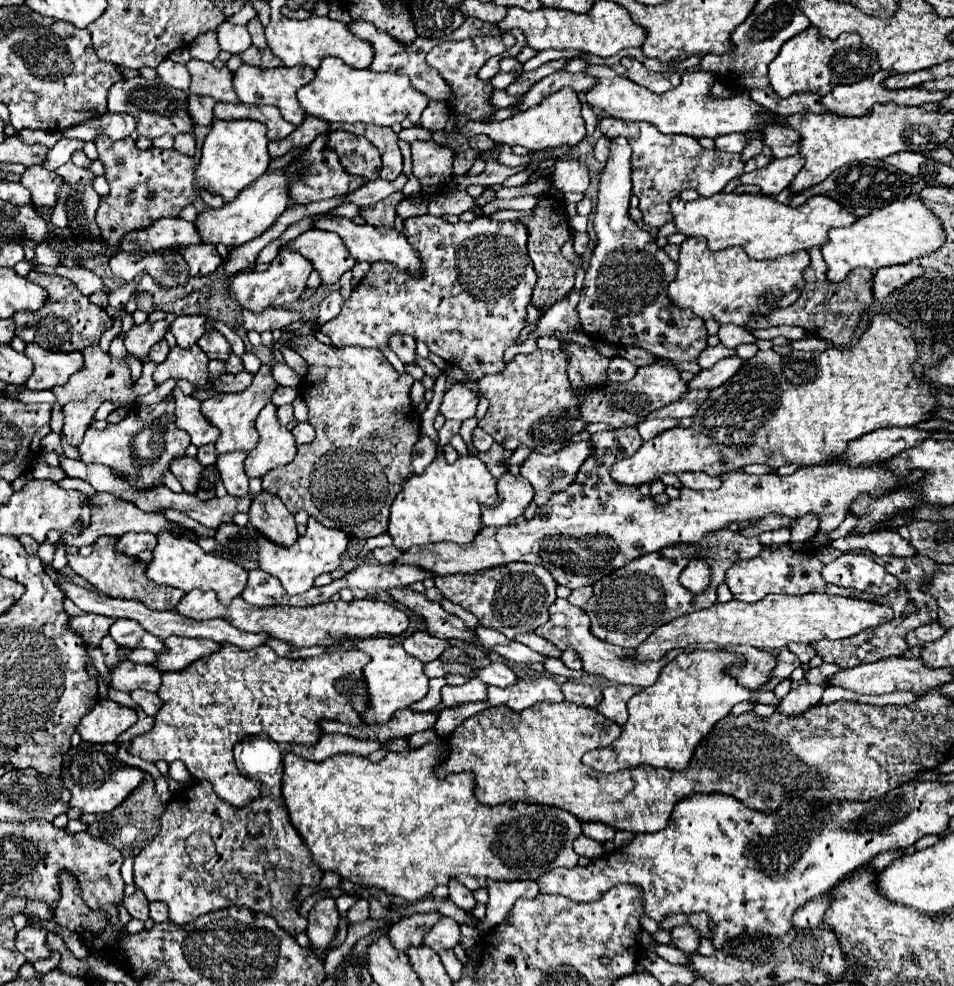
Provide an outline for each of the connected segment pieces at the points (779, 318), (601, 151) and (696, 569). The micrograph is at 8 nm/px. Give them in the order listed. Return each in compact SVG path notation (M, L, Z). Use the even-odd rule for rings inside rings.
M814 246L808 250L808 254L810 254L810 266L806 268L808 272L804 272L806 286L804 286L800 298L796 300L796 304L792 304L788 308L778 308L778 310L770 312L768 318L752 320L750 328L770 328L770 326L780 326L780 324L790 324L790 326L800 326L800 328L808 330L808 334L812 334L816 338L832 340L834 344L848 344L852 332L856 330L860 314L872 302L872 288L870 288L872 272L868 268L856 268L848 274L848 280L832 284L824 276L826 264L822 260L820 248Z
M606 136L598 138L598 142L596 142L596 146L594 146L594 158L596 158L598 162L602 162L602 164L608 162L608 158L610 158L610 140L608 140Z
M696 556L684 568L684 572L680 574L680 580L682 580L682 586L688 588L692 594L700 594L710 588L712 566L706 560L702 560L700 556Z

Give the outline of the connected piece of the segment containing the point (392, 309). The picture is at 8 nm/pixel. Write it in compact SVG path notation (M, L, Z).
M426 214L406 218L402 234L420 256L420 274L412 276L410 272L400 272L398 268L392 268L392 264L378 260L342 304L342 312L326 322L320 332L332 340L334 348L362 346L378 350L388 348L390 336L410 334L414 340L422 340L430 352L442 360L454 360L448 364L460 366L470 374L470 380L502 372L502 354L508 346L516 344L520 330L526 326L526 306L530 304L536 286L536 272L526 252L526 228L518 220L498 222L480 216L472 222L450 224L444 218Z

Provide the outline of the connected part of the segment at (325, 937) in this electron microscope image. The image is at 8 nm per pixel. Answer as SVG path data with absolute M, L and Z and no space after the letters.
M322 898L308 914L306 934L310 938L310 946L314 950L328 950L338 932L340 914L334 898Z

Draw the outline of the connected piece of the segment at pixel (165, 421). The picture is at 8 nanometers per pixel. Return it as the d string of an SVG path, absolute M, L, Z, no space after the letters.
M174 400L156 406L132 406L128 416L118 424L108 424L104 430L88 428L82 444L78 446L84 462L98 462L108 466L116 476L122 476L136 490L150 490L164 482L172 460L184 456L190 436L174 426Z

